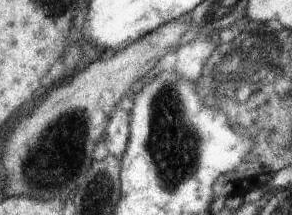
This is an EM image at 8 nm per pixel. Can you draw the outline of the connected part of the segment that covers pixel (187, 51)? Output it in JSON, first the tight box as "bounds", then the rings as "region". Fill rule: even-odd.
{"bounds":[174,38,216,81],"region":[[[210,38],[197,39],[176,49],[174,71],[183,78],[196,81],[203,75],[207,59],[216,49]]]}

